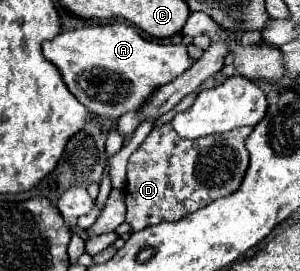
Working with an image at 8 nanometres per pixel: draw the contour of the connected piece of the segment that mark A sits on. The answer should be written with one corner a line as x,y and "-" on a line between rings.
126,22
98,24
76,30
64,30
54,40
42,44
44,56
58,66
68,90
96,116
110,122
106,138
106,160
122,148
118,120
142,106
142,102
158,88
182,76
194,66
186,46
156,44
142,38
134,26

